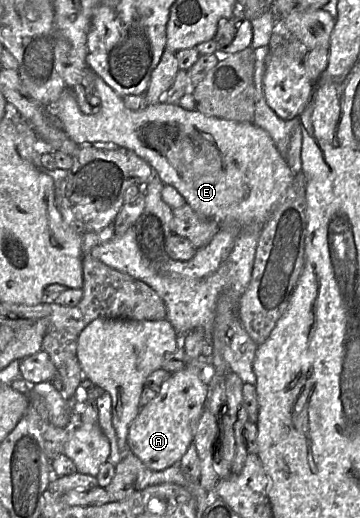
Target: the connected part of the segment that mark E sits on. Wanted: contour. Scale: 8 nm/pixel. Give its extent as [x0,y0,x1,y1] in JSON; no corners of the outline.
[48,72,293,229]

